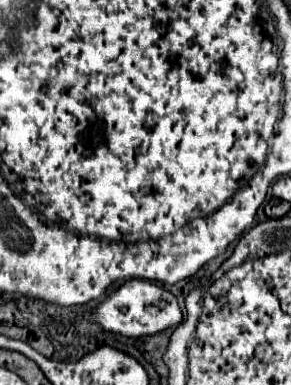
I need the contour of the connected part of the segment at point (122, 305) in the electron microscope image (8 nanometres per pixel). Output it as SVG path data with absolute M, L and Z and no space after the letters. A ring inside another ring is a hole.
M132 279L126 281L106 301L102 301L96 307L92 319L100 323L106 331L120 333L126 337L142 337L142 335L154 335L168 327L176 327L182 321L182 311L178 307L178 299L164 287L142 279Z

